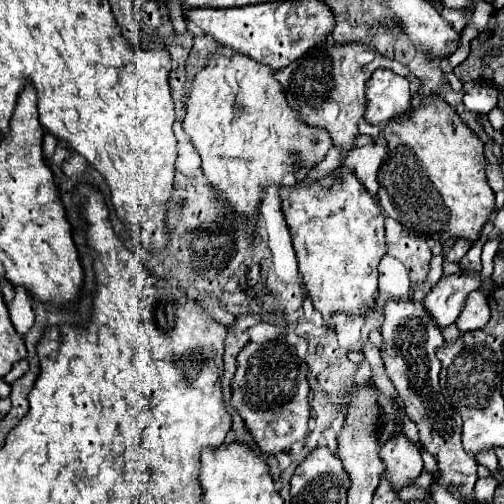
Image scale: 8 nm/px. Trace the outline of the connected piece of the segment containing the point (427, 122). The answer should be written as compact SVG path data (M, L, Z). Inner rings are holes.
M432 98L408 116L394 118L384 128L388 154L378 170L380 206L390 218L418 236L430 236L440 244L468 240L476 244L494 208L494 192L486 180L482 140L458 118L444 100ZM448 166L448 232L432 234L430 226L444 218L444 168ZM428 202L428 204L426 204Z

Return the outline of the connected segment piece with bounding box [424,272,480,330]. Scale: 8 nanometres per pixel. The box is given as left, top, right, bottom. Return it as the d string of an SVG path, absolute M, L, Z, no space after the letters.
M456 272L452 276L442 276L442 280L426 294L424 308L438 324L440 330L456 322L460 310L464 308L466 296L478 290L480 276L468 272Z

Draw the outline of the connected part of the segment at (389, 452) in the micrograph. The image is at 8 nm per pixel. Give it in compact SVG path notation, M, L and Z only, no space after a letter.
M404 434L388 440L380 450L380 458L386 466L384 476L396 492L400 488L416 484L422 472L422 458L418 448Z

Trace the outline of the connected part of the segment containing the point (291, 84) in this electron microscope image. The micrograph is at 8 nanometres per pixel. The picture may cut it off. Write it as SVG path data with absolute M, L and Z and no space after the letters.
M348 42L348 44L320 44L312 48L302 60L278 70L274 78L282 84L288 104L296 108L298 118L308 126L324 128L330 136L334 146L340 150L340 164L346 160L348 152L354 148L358 138L358 122L366 114L366 82L370 80L376 68L385 67L401 76L410 73L407 66L396 60L380 56L372 46L362 42Z

